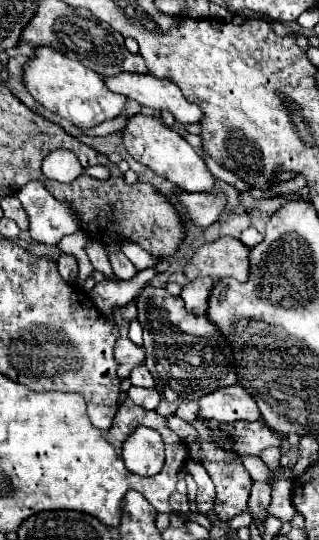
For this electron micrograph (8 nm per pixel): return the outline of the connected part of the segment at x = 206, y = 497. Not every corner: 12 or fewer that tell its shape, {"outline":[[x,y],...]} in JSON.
{"outline":[[188,462],[198,484],[196,508],[210,516],[214,510],[214,484],[202,464]]}

